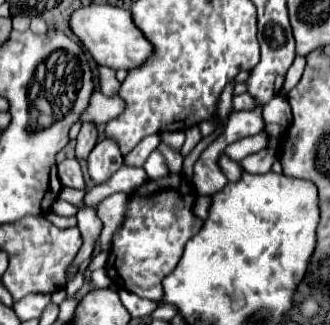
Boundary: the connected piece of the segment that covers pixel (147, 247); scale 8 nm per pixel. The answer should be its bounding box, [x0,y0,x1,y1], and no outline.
[106,175,202,301]

